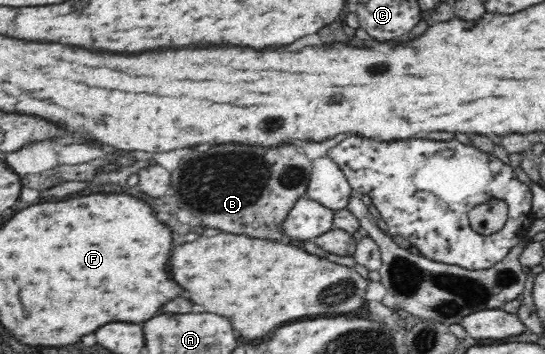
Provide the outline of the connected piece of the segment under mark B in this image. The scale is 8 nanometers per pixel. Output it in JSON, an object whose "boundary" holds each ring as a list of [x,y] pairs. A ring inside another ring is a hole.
{"boundary":[[[199,145],[195,149],[187,149],[177,167],[171,173],[171,190],[181,209],[189,211],[195,221],[205,227],[221,229],[227,233],[263,237],[273,241],[283,241],[285,234],[281,223],[287,219],[294,203],[306,197],[308,179],[311,175],[312,160],[304,154],[302,147],[285,145],[285,147],[241,147],[241,145]]]}

